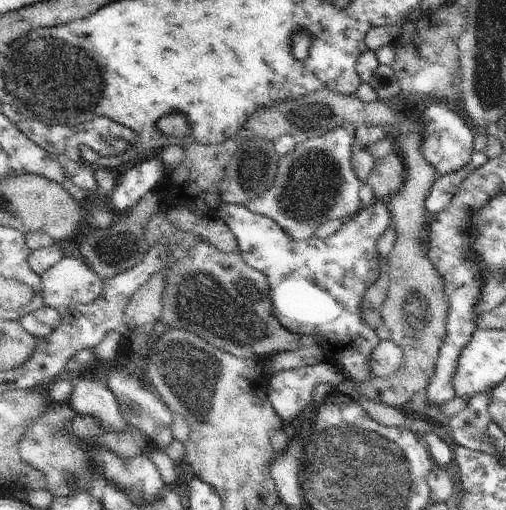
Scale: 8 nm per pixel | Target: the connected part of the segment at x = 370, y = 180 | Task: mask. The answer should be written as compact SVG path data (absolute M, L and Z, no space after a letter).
M395 151L384 158L376 159L365 181L372 187L373 200L396 194L403 183L403 171L405 167Z

